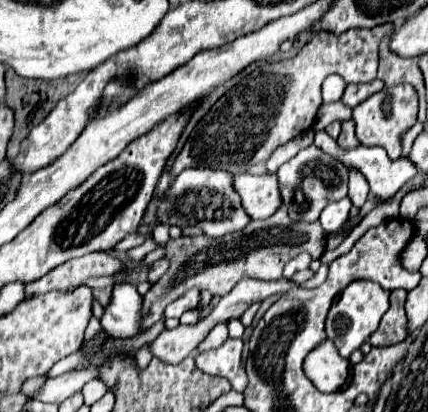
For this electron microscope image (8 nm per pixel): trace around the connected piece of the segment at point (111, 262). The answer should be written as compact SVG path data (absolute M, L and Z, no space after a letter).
M92 252L82 258L74 258L64 262L62 266L56 266L46 276L38 278L36 282L24 284L26 298L34 298L38 294L46 294L50 290L58 292L72 292L88 278L98 278L106 274L116 274L124 270L124 264L120 258L114 256L114 252Z

